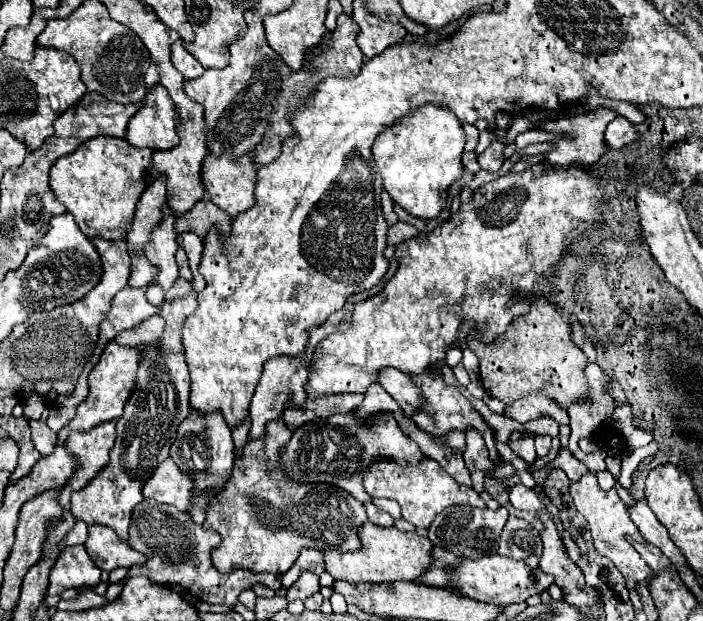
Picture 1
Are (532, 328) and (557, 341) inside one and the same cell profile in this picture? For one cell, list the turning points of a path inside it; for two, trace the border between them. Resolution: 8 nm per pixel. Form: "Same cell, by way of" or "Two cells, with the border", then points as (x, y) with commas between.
Same cell, by way of (531, 330)

